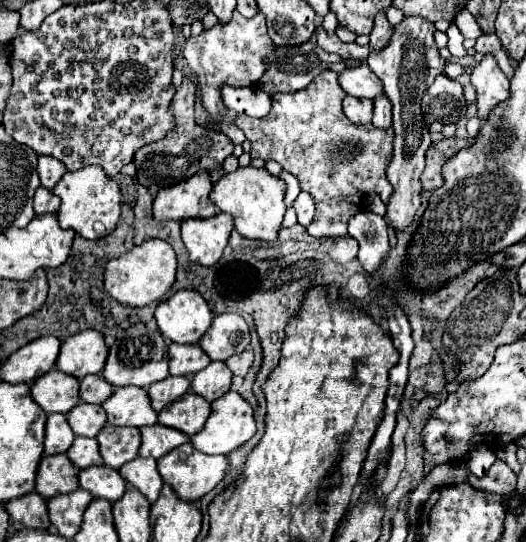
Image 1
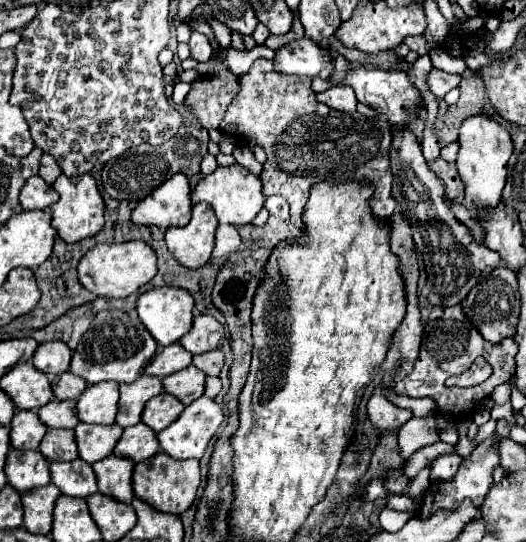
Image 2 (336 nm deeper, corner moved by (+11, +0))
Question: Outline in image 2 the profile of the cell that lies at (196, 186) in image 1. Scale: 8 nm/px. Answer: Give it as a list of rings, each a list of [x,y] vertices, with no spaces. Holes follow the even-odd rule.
[[[172,175],[152,195],[144,197],[132,211],[134,225],[156,225],[160,229],[188,225],[190,221],[190,185],[184,175]]]

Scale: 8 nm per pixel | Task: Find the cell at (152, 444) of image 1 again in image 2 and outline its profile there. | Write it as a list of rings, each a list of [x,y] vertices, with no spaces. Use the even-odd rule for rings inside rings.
[[[136,423],[132,427],[126,427],[120,441],[114,447],[114,455],[132,459],[134,463],[146,461],[152,455],[158,453],[158,439],[156,433],[144,425],[144,423]]]

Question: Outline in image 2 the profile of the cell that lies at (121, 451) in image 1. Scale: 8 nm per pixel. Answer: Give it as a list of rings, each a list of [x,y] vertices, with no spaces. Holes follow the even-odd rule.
[[[78,423],[74,431],[80,459],[84,459],[86,463],[94,463],[112,453],[112,447],[118,443],[124,429],[116,423],[114,425]]]

